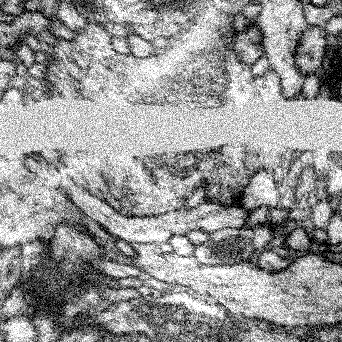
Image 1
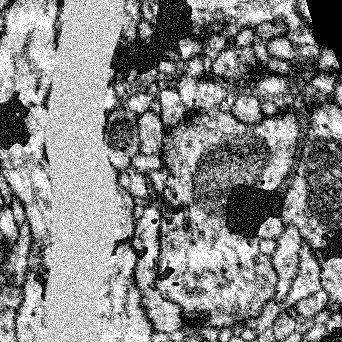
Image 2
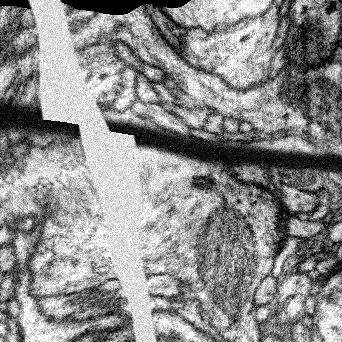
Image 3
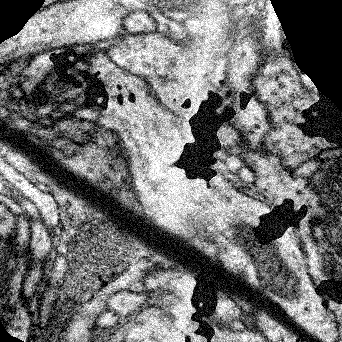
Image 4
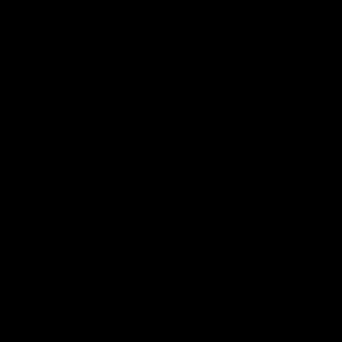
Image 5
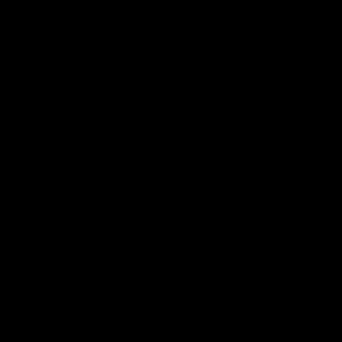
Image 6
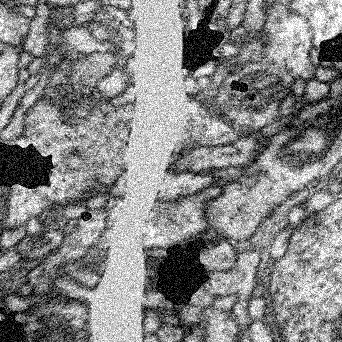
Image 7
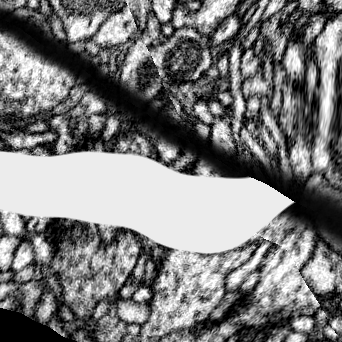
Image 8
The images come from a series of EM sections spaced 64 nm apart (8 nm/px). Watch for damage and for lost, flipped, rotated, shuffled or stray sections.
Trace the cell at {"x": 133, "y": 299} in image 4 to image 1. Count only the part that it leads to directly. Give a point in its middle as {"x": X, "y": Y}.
{"x": 246, "y": 41}

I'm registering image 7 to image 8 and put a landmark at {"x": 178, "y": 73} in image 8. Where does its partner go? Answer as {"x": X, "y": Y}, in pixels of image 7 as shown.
{"x": 238, "y": 99}

